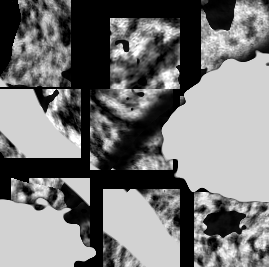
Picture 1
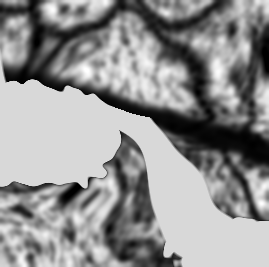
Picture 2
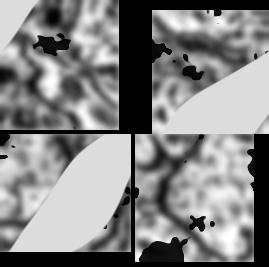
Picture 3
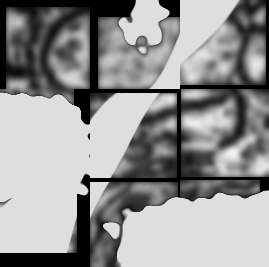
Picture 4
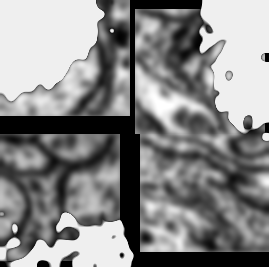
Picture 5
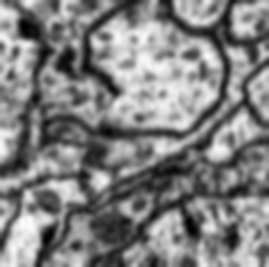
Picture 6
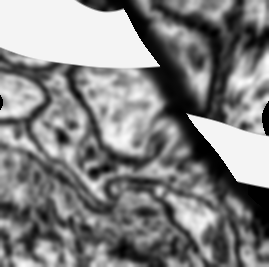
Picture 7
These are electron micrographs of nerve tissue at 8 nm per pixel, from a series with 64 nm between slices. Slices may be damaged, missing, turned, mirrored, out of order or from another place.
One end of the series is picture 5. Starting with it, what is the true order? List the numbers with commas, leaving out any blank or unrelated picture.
5, 7, 3, 4, 1, 2, 6

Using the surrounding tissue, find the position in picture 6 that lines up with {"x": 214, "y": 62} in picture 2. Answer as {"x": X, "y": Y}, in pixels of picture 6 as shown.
{"x": 79, "y": 27}

